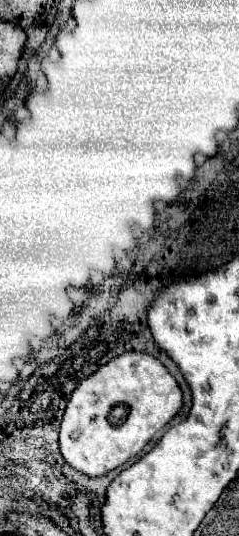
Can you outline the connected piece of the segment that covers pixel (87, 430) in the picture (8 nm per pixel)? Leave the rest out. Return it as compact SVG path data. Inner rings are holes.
M127 351L99 367L71 393L59 433L61 455L89 477L105 475L135 457L181 405L183 391L169 369L149 353Z

